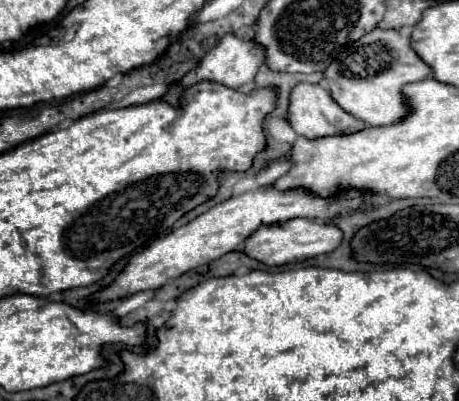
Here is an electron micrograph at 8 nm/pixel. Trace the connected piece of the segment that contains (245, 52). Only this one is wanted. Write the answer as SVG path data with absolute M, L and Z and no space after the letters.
M228 33L228 35L224 35L224 37L220 39L220 43L218 43L210 53L206 53L206 57L202 59L202 63L200 63L194 71L190 71L188 75L184 75L184 79L180 81L178 87L170 89L170 91L162 97L162 101L168 101L168 103L172 103L172 105L178 105L180 93L182 93L186 87L190 87L190 85L194 85L194 83L198 83L198 81L216 81L216 83L222 83L222 85L232 87L232 89L246 89L246 87L250 87L250 85L254 83L256 71L259 70L264 62L264 47L262 47L258 41L254 41L254 39L242 39L242 37L234 35L234 33Z

